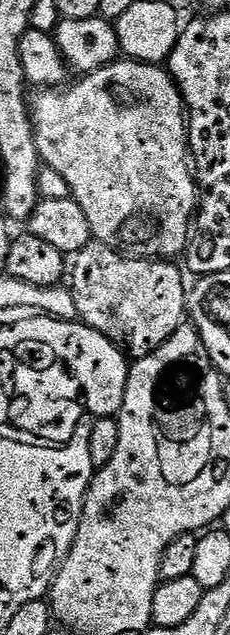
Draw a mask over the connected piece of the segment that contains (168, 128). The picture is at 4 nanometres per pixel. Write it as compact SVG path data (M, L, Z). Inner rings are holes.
M120 58L114 64L106 64L101 70L80 75L79 80L66 86L49 88L40 91L39 97L30 105L31 123L35 126L35 145L39 151L40 161L46 167L57 170L65 182L69 182L71 199L80 204L89 220L91 235L98 243L107 244L124 256L137 256L153 260L170 261L187 247L187 237L191 235L193 217L197 211L197 181L193 171L193 161L187 147L187 113L183 106L183 99L179 93L171 73L166 67L157 64L143 64L139 60Z

